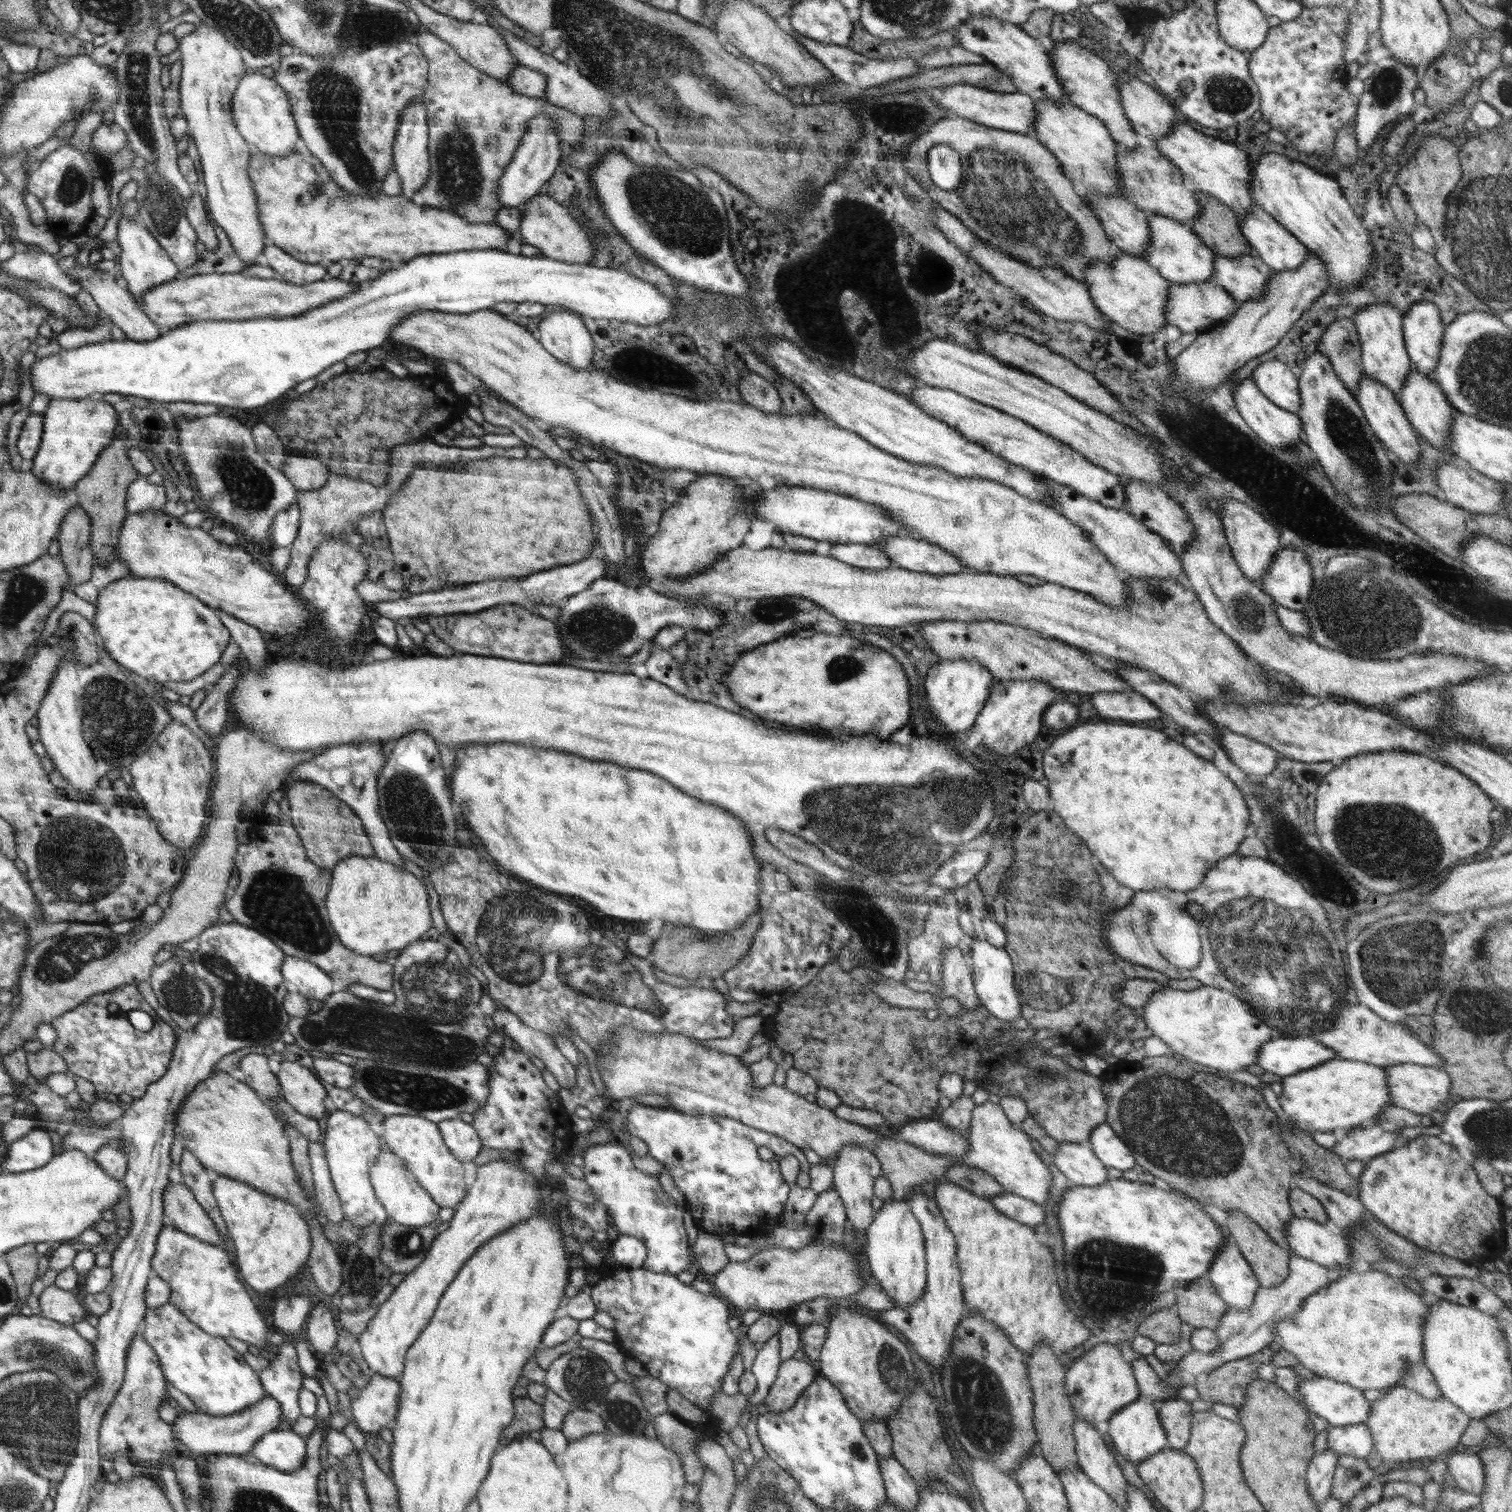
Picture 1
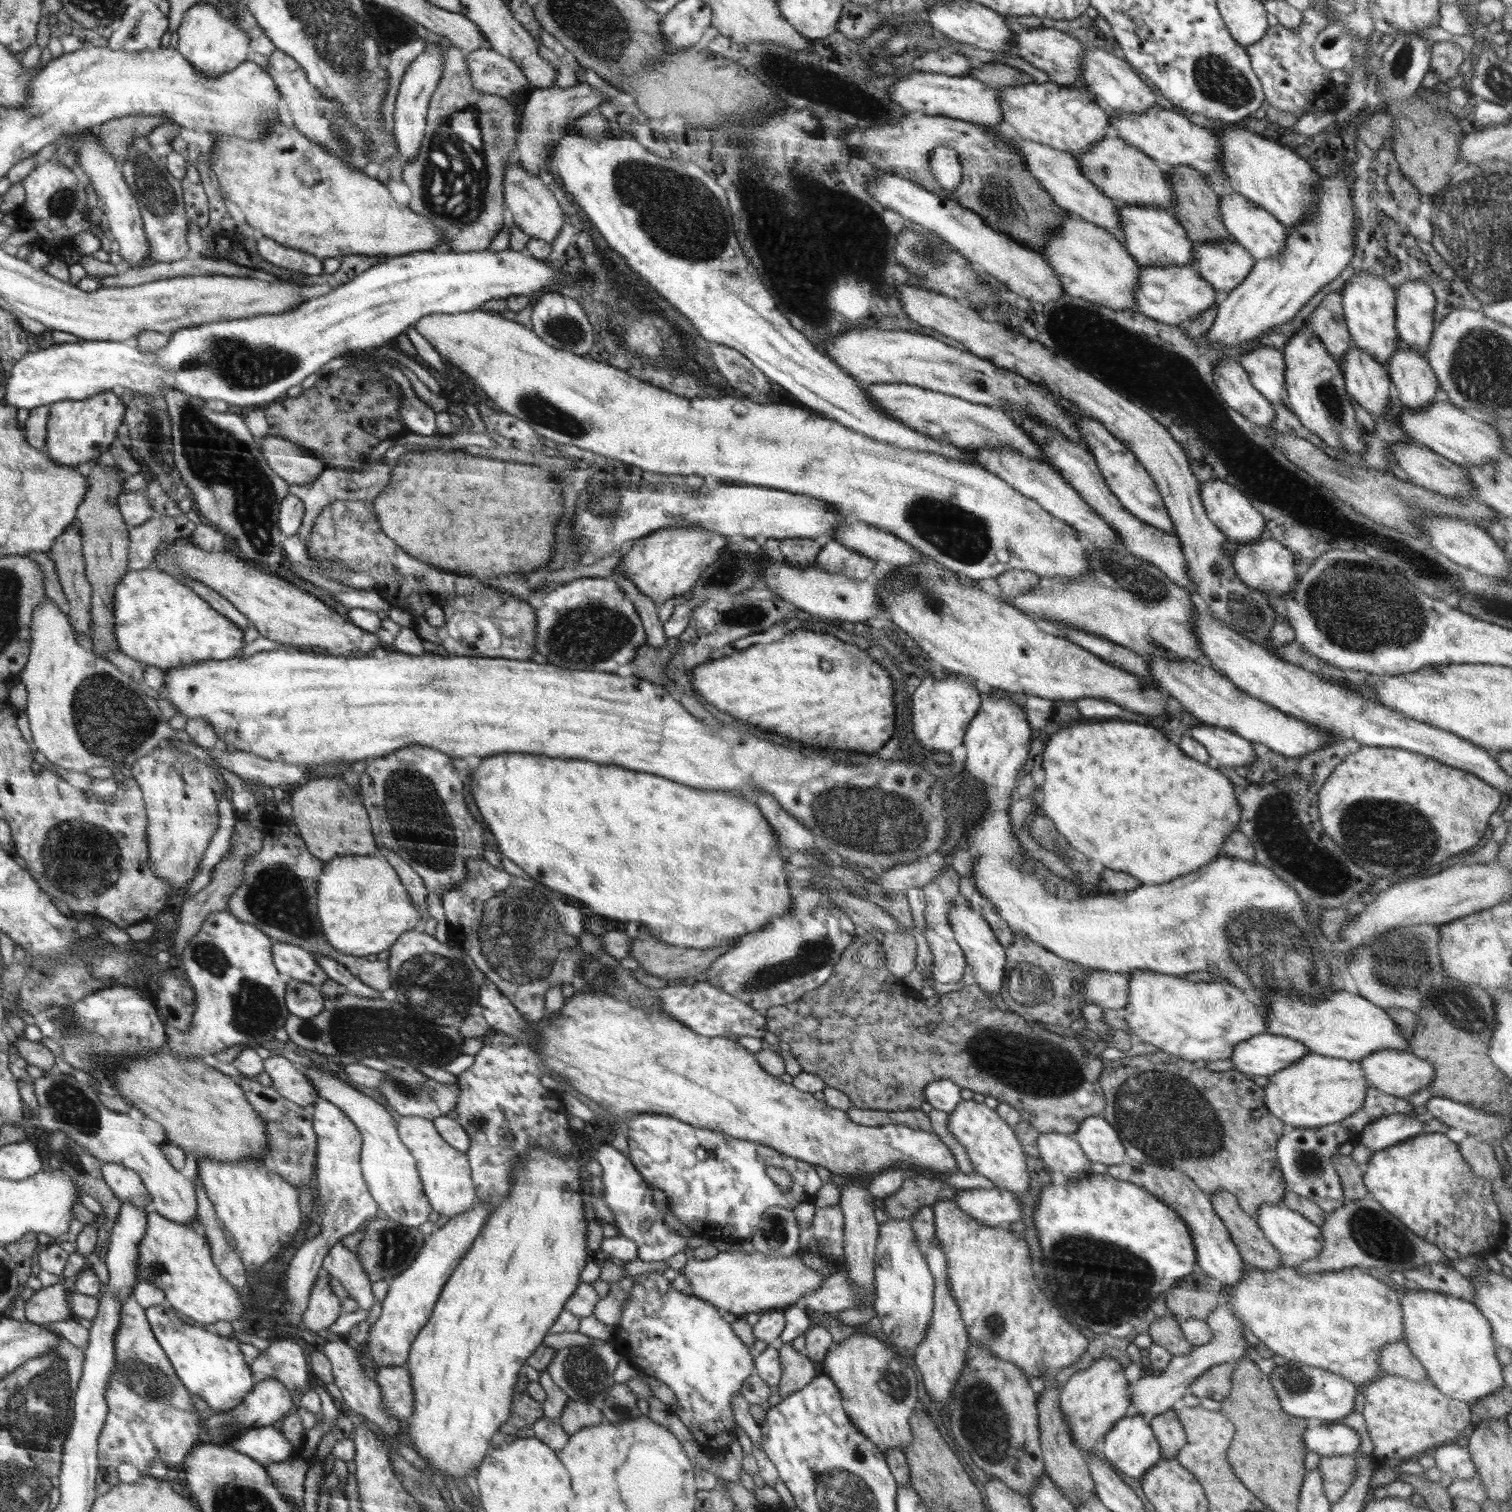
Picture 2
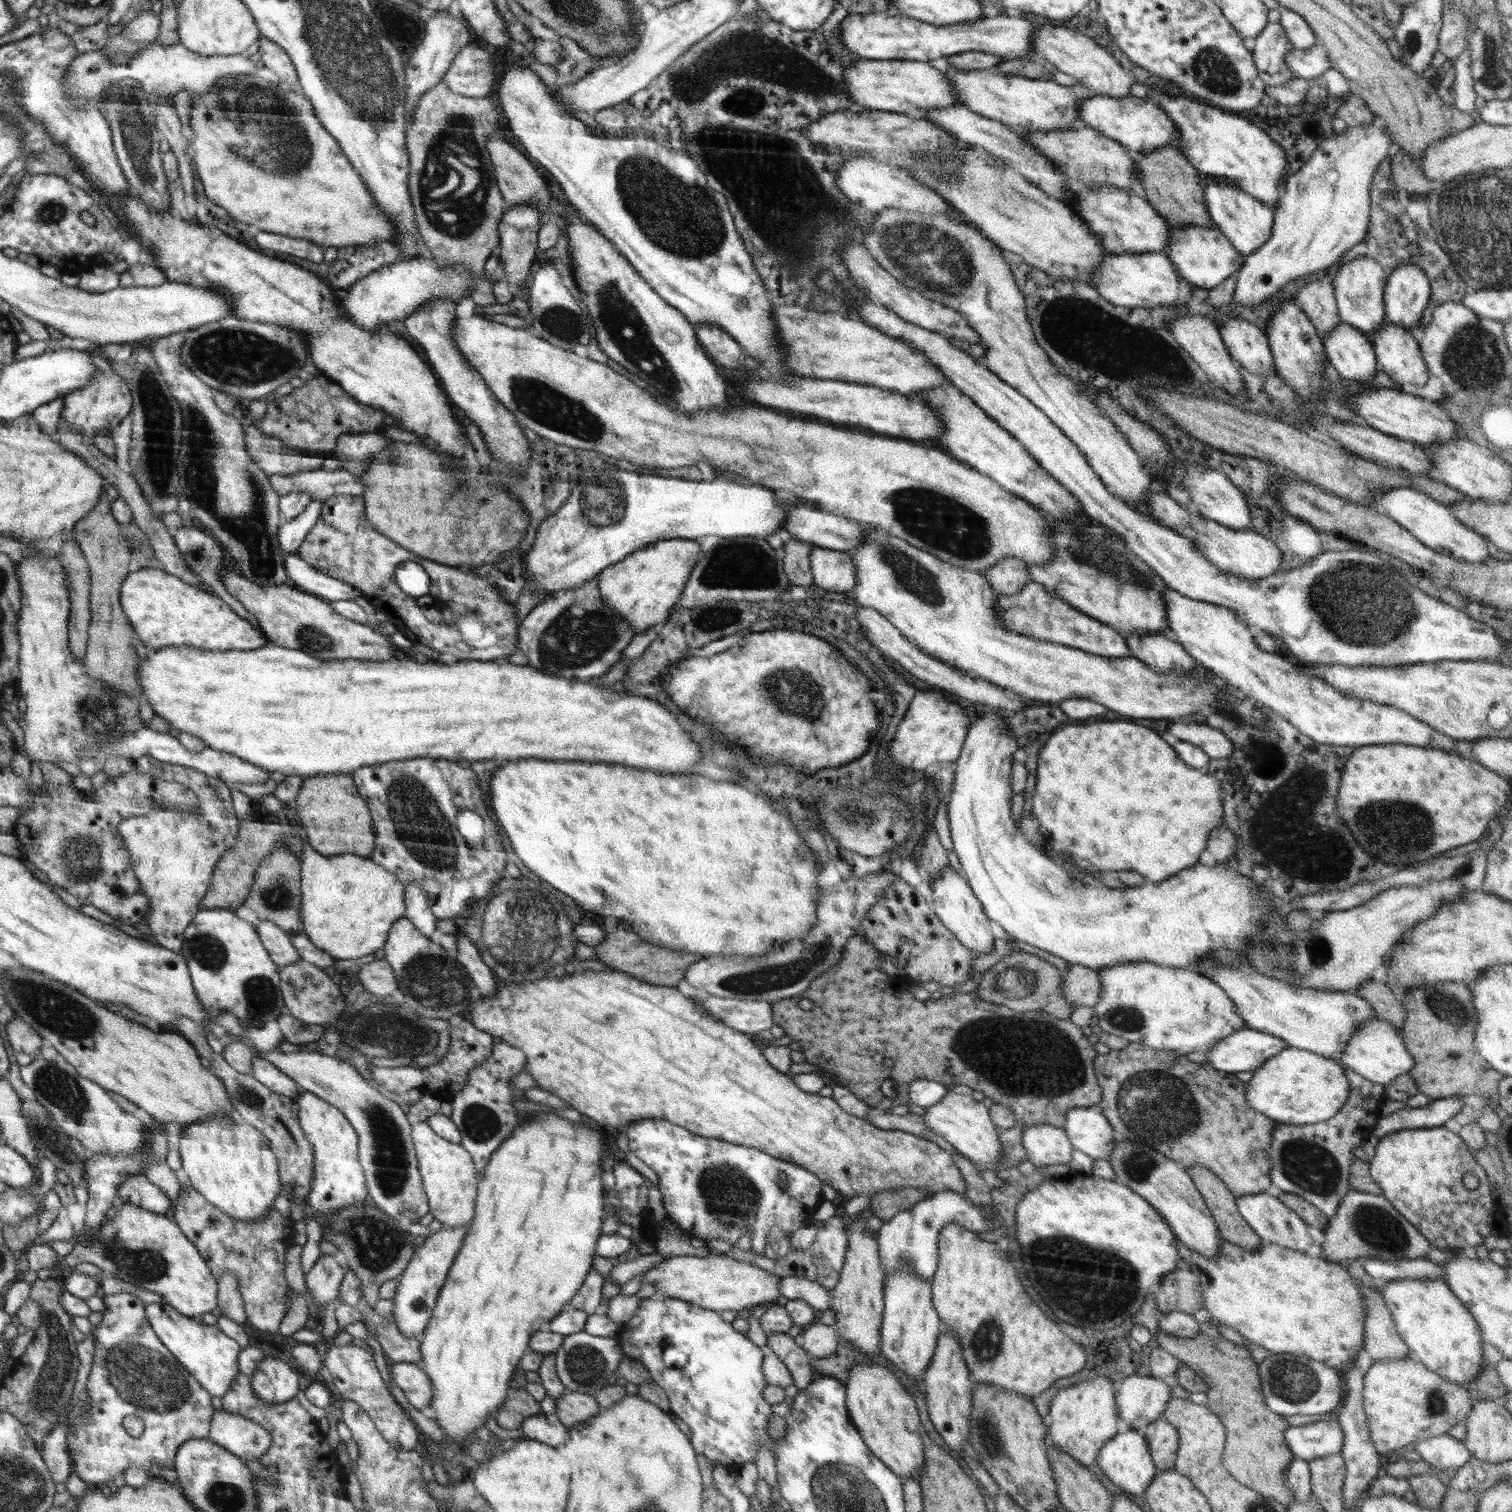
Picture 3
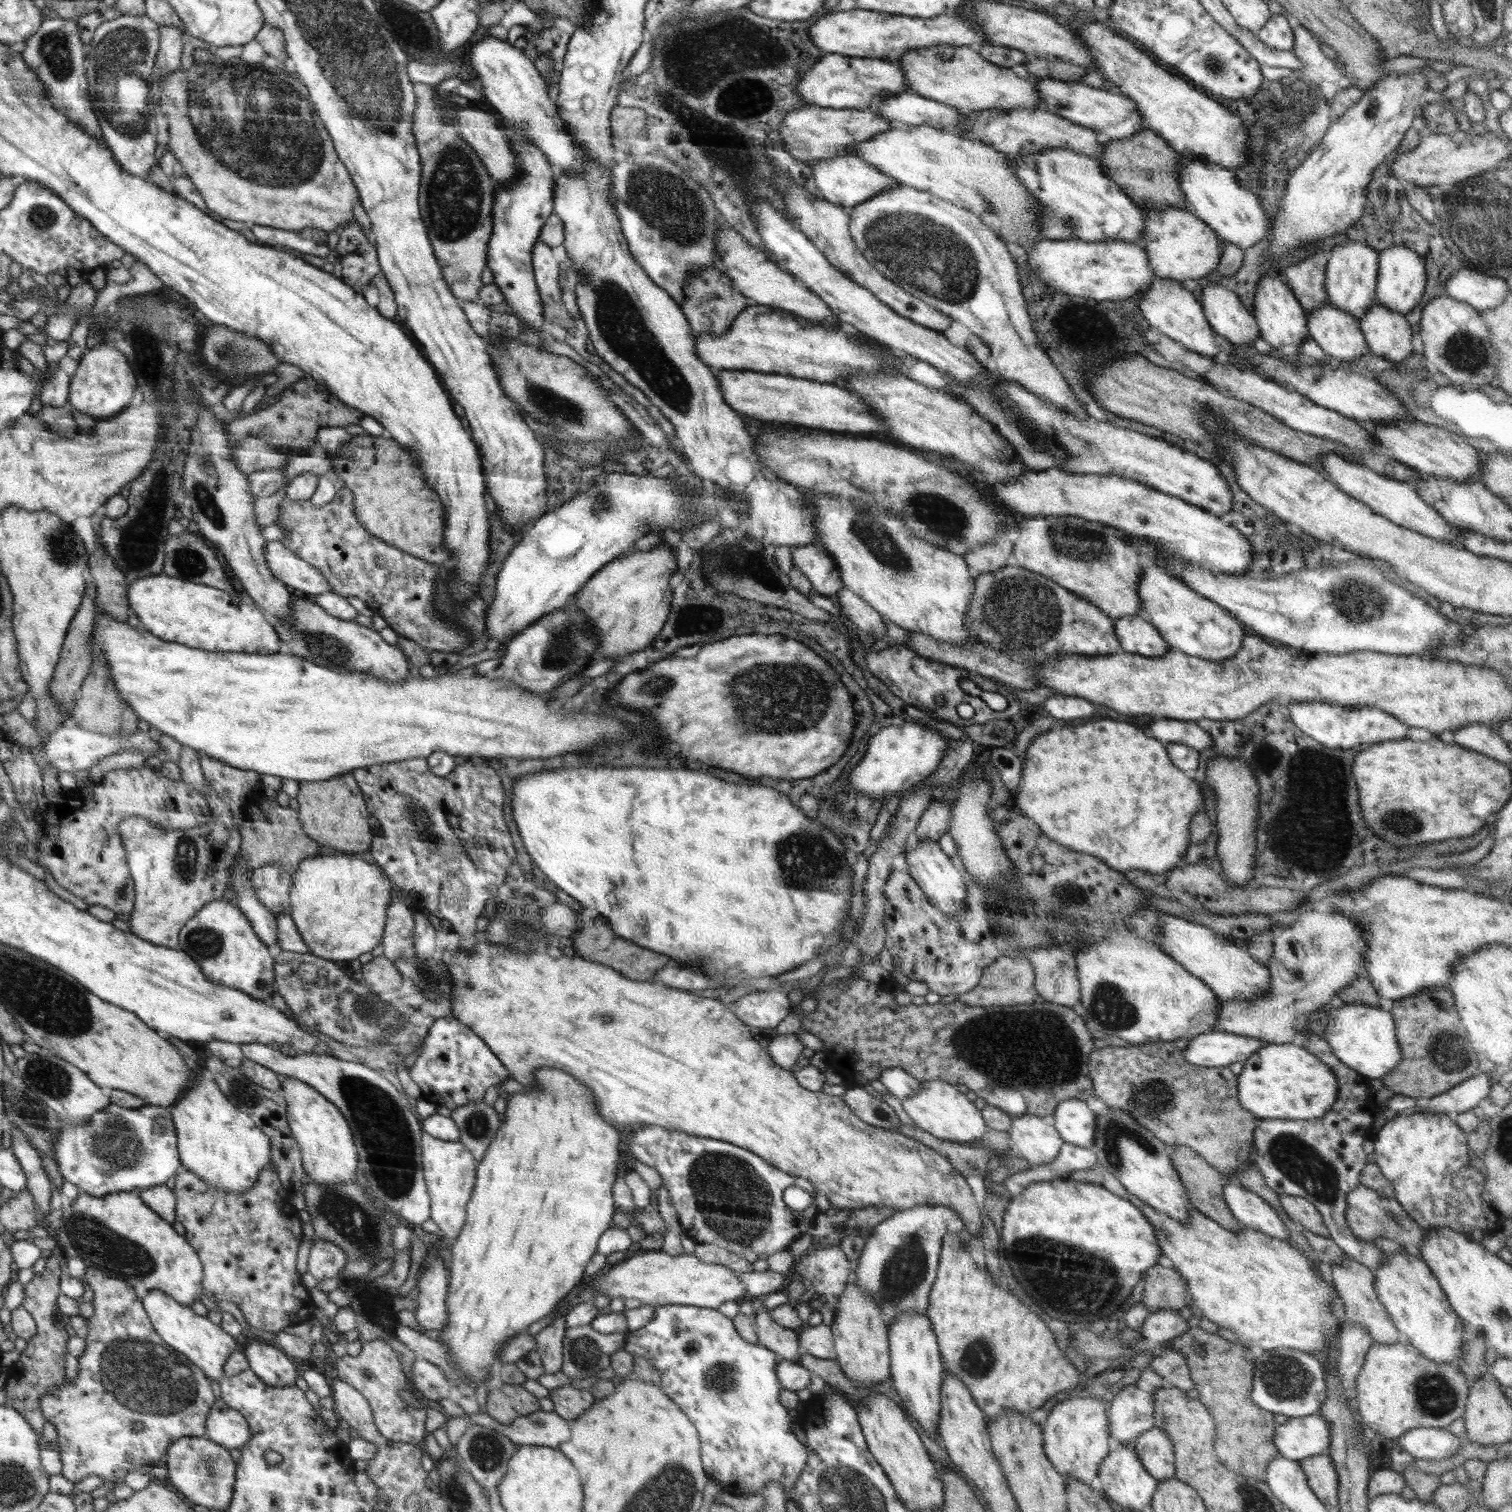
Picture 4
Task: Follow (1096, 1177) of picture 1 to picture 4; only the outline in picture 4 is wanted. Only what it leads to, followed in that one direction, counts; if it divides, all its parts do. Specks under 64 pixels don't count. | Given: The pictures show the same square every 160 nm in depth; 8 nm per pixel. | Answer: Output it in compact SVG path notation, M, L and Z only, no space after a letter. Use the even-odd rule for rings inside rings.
M1013 1116L1012 1127L1006 1132L1015 1153L1035 1167L1055 1160L1065 1144L1051 1117Z

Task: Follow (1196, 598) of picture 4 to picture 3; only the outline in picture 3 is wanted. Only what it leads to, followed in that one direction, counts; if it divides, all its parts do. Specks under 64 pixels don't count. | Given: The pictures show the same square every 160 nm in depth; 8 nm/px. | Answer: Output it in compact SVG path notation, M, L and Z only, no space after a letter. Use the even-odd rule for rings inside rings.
M1168 586L1162 591L1162 600L1167 618L1166 637L1180 644L1194 661L1208 668L1220 682L1272 708L1284 721L1312 740L1336 746L1400 743L1458 753L1458 747L1454 745L1458 739L1438 732L1410 714L1385 704L1346 696L1306 672L1303 666L1291 664L1285 656L1264 652L1254 643L1254 631L1234 611L1194 600Z

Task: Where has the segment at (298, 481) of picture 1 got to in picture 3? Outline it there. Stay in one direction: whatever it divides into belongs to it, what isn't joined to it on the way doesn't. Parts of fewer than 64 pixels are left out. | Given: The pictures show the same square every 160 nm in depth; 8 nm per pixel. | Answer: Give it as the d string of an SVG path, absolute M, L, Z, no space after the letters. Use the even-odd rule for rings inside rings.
M253 424L245 430L250 457L268 475L289 475L322 467L325 455L296 452L279 438L260 432Z

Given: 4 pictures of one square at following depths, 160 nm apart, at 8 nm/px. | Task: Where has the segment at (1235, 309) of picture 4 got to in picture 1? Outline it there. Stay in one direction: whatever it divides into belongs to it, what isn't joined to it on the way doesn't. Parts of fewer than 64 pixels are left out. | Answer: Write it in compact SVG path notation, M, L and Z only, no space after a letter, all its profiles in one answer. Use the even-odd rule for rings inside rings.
M1282 361L1262 362L1254 369L1252 379L1270 402L1290 412L1299 411L1299 378Z

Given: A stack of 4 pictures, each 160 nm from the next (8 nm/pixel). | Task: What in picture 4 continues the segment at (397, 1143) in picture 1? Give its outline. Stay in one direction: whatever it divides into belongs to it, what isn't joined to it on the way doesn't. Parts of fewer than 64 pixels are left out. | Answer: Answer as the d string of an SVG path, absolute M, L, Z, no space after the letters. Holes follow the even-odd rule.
M422 1133L422 1156L425 1158L425 1183L432 1202L432 1220L440 1228L444 1238L456 1238L461 1234L468 1218L468 1205L476 1187L476 1158L459 1141L444 1141Z

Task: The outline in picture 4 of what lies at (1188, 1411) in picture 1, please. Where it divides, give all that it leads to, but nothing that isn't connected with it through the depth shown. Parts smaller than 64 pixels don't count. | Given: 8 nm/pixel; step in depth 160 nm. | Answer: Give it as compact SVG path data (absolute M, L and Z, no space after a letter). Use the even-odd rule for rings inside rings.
M1152 1427L1134 1441L1134 1451L1148 1474L1162 1482L1175 1476L1175 1456L1167 1432Z

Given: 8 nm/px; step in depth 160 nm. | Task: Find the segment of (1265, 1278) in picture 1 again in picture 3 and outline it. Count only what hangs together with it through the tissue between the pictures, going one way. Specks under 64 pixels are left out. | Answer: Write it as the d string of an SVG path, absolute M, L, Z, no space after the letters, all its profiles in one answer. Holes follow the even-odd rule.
M1200 1164L1190 1166L1186 1172L1196 1184L1198 1193L1204 1198L1204 1203L1213 1215L1223 1240L1230 1241L1249 1251L1255 1251L1264 1244L1262 1238L1240 1216L1237 1211L1238 1207L1234 1203L1236 1196L1230 1193L1221 1178Z

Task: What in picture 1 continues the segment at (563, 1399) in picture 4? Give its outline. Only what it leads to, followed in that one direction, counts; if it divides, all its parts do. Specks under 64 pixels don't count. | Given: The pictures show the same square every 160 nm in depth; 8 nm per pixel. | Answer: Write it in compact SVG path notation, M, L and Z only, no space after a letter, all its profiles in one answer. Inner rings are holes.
M588 1410L571 1411L565 1417L564 1426L561 1431L570 1441L584 1438L586 1435L603 1433L608 1427L605 1419L600 1417L598 1413Z

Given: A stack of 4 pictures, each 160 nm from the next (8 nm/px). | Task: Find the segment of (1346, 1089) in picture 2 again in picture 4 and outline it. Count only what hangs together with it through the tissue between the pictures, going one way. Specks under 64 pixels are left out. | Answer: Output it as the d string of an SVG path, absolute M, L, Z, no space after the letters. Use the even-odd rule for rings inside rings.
M1300 1042L1268 1043L1253 1052L1244 1062L1237 1082L1236 1097L1240 1106L1260 1119L1318 1118L1337 1099L1338 1083L1334 1073Z

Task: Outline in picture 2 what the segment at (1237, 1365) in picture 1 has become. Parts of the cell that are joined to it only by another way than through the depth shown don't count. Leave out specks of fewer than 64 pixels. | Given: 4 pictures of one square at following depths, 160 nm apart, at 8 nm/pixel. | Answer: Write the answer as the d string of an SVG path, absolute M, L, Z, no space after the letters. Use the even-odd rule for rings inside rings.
M1230 1361L1210 1367L1197 1376L1186 1389L1185 1394L1194 1394L1200 1399L1212 1398L1222 1401L1231 1389L1231 1376L1237 1361Z

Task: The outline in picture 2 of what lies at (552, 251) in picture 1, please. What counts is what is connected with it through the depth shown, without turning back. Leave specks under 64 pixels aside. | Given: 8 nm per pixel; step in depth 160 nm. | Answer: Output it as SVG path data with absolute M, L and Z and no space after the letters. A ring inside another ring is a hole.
M508 161L506 164L506 180L505 180L505 196L506 205L510 210L512 223L516 228L520 228L532 240L544 240L546 244L554 244L554 240L561 235L562 229L565 227L565 214L558 202L554 200L552 192L542 184L542 180L538 176L532 176L526 172L526 168L522 168L515 161Z

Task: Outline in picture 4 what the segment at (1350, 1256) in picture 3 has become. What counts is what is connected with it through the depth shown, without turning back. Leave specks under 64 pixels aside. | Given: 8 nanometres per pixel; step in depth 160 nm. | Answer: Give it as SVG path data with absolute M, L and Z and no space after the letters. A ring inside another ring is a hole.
M1358 1186L1352 1190L1346 1200L1346 1220L1348 1226L1355 1235L1373 1244L1376 1238L1388 1238L1408 1249L1417 1249L1420 1246L1426 1229L1422 1228L1413 1218L1398 1204L1394 1197L1383 1197L1377 1191L1364 1186Z

